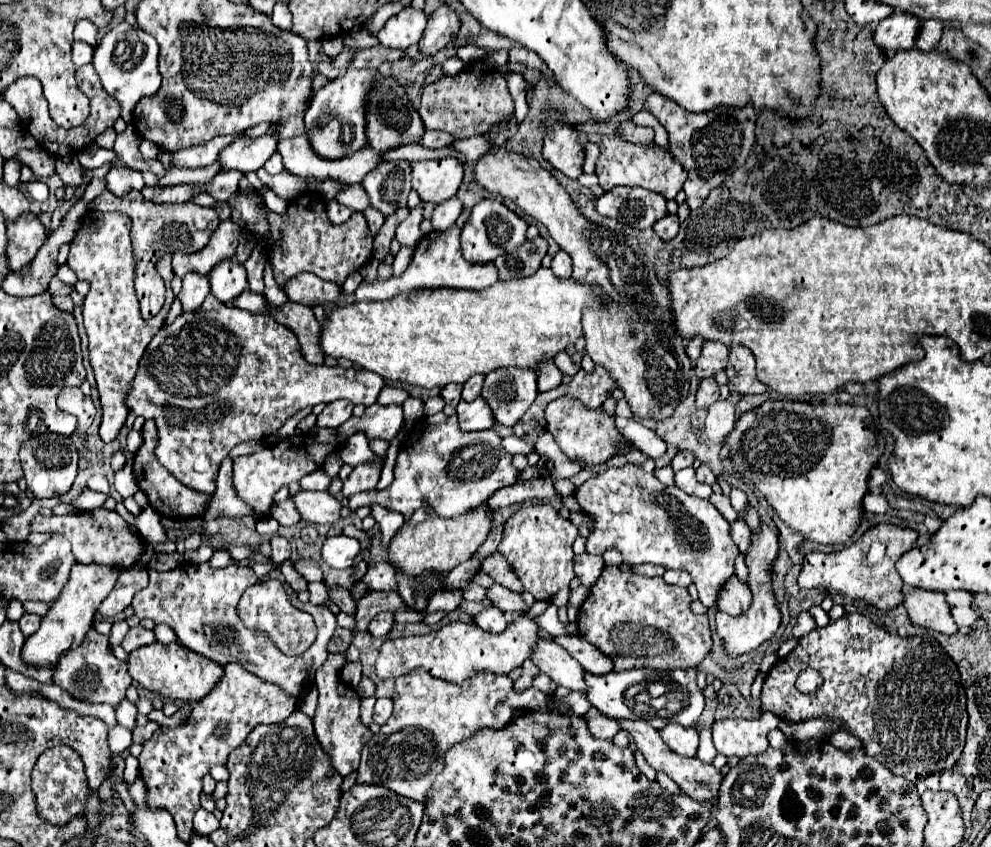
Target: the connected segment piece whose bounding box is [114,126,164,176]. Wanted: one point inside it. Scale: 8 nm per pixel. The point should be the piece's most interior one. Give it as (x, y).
(127, 144)

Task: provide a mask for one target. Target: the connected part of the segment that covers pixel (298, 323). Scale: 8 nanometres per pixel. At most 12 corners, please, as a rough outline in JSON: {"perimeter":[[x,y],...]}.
{"perimeter":[[286,302],[274,320],[298,336],[310,364],[324,362],[322,326],[310,306]]}

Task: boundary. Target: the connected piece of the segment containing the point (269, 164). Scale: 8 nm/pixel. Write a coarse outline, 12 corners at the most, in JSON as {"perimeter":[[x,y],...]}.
{"perimeter":[[276,152],[266,160],[264,170],[278,174],[284,170],[282,156]]}

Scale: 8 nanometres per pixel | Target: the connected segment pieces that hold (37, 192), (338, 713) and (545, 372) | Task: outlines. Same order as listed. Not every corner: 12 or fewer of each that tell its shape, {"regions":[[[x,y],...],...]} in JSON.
{"regions":[[[40,180],[24,182],[24,188],[36,202],[48,198],[48,186]],[[346,652],[314,680],[314,730],[340,776],[358,770],[372,732],[340,678]],[[552,360],[538,372],[538,390],[546,392],[562,382]]]}

